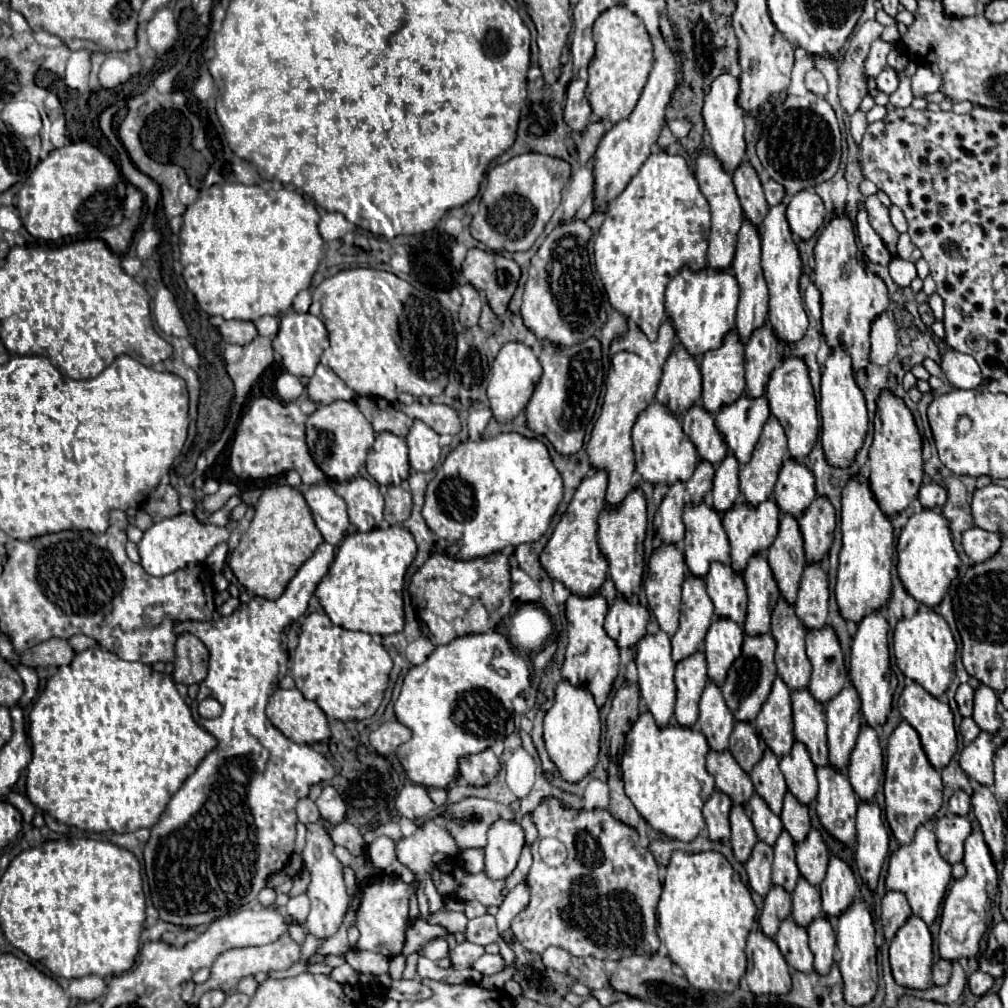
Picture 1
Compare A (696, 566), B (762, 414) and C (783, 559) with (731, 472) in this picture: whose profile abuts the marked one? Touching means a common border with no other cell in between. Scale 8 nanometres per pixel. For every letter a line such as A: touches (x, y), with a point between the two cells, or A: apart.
A: touches (714, 508)
B: touches (735, 458)
C: apart

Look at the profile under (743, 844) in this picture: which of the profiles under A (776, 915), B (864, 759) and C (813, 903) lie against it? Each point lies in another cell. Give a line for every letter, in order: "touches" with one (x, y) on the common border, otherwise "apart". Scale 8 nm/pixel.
A: apart
B: apart
C: apart

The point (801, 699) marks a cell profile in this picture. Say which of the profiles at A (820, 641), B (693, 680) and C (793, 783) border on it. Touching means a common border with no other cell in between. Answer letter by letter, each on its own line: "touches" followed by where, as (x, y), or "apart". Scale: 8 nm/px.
A: touches (815, 697)
B: apart
C: touches (807, 752)

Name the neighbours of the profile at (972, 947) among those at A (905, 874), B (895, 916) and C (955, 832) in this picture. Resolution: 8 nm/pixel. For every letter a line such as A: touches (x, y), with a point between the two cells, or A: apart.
A: touches (944, 896)
B: apart
C: touches (964, 844)

